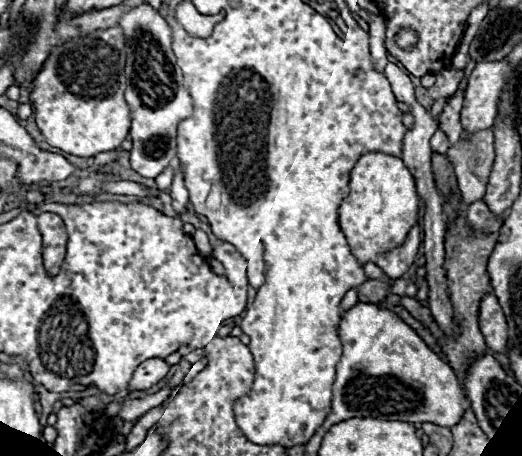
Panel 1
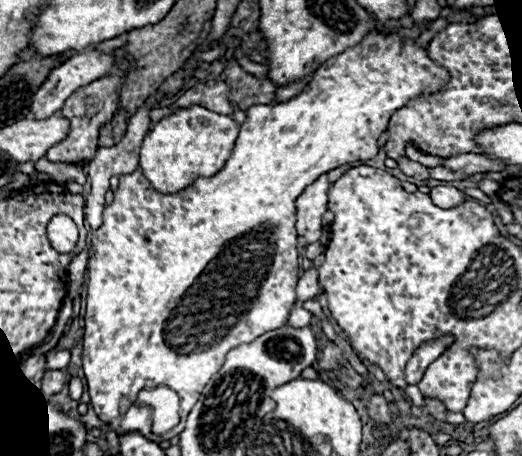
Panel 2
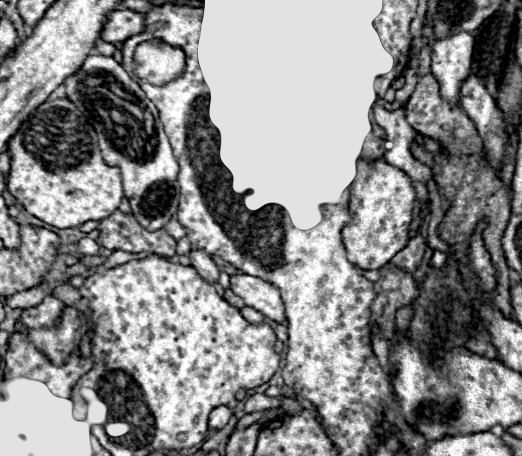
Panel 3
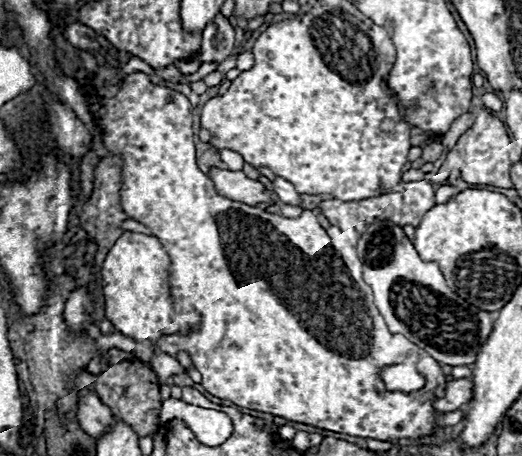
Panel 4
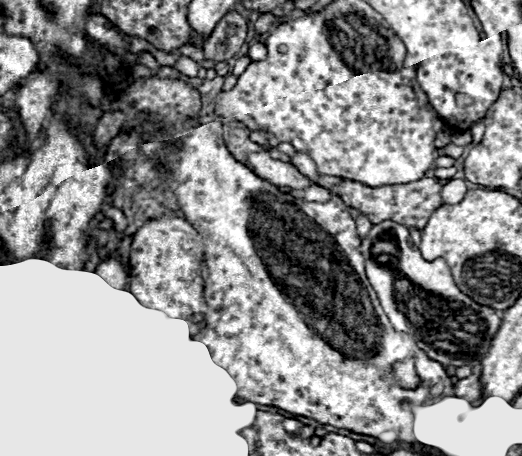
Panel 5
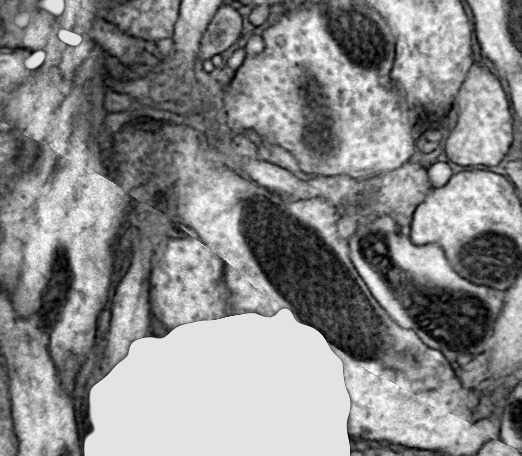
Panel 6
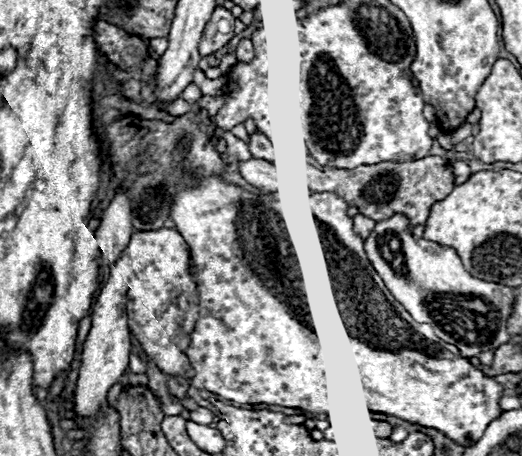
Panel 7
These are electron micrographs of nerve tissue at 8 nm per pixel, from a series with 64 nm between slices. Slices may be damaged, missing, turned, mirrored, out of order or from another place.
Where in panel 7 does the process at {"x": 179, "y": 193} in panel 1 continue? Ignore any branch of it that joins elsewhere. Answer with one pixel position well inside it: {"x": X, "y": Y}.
{"x": 262, "y": 148}

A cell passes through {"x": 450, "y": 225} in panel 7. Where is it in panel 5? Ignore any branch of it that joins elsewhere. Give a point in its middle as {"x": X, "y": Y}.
{"x": 491, "y": 248}

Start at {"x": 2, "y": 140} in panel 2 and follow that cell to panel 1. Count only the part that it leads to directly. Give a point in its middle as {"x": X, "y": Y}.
{"x": 486, "y": 81}

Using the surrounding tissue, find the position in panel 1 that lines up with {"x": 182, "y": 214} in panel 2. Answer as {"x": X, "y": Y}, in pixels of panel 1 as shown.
{"x": 337, "y": 152}

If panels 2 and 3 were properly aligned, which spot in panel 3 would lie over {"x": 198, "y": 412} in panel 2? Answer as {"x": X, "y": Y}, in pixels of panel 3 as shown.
{"x": 132, "y": 95}

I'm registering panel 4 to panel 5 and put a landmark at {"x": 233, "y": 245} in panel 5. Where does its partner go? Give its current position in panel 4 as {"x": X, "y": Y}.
{"x": 206, "y": 263}

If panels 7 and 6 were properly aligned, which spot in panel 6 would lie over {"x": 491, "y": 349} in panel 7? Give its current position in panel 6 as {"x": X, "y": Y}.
{"x": 475, "y": 355}

